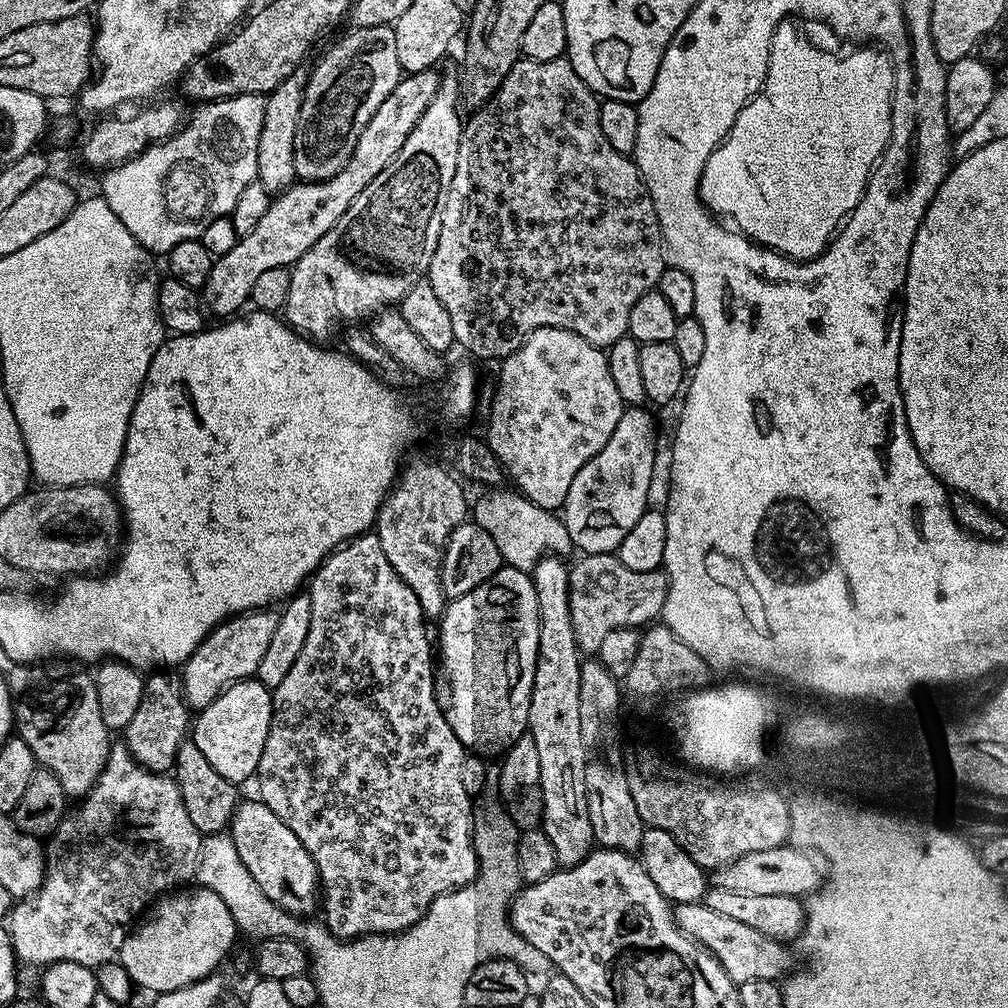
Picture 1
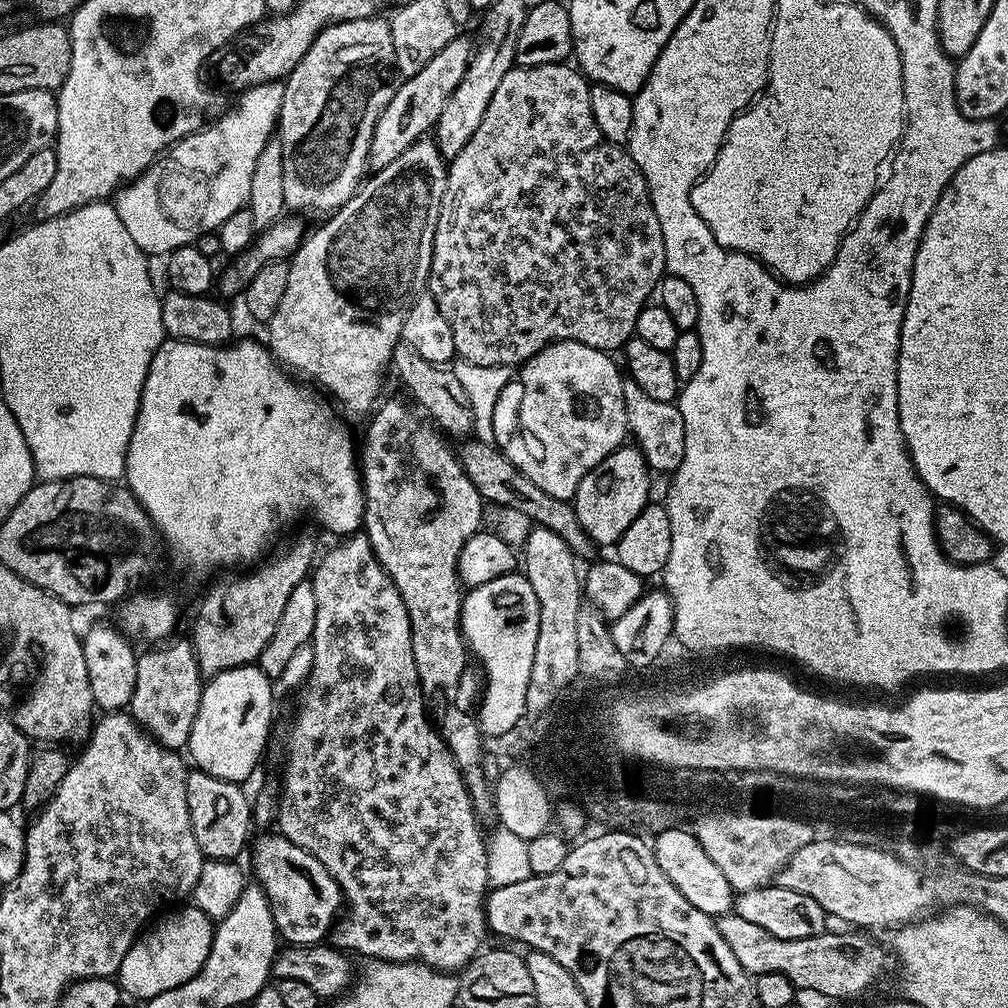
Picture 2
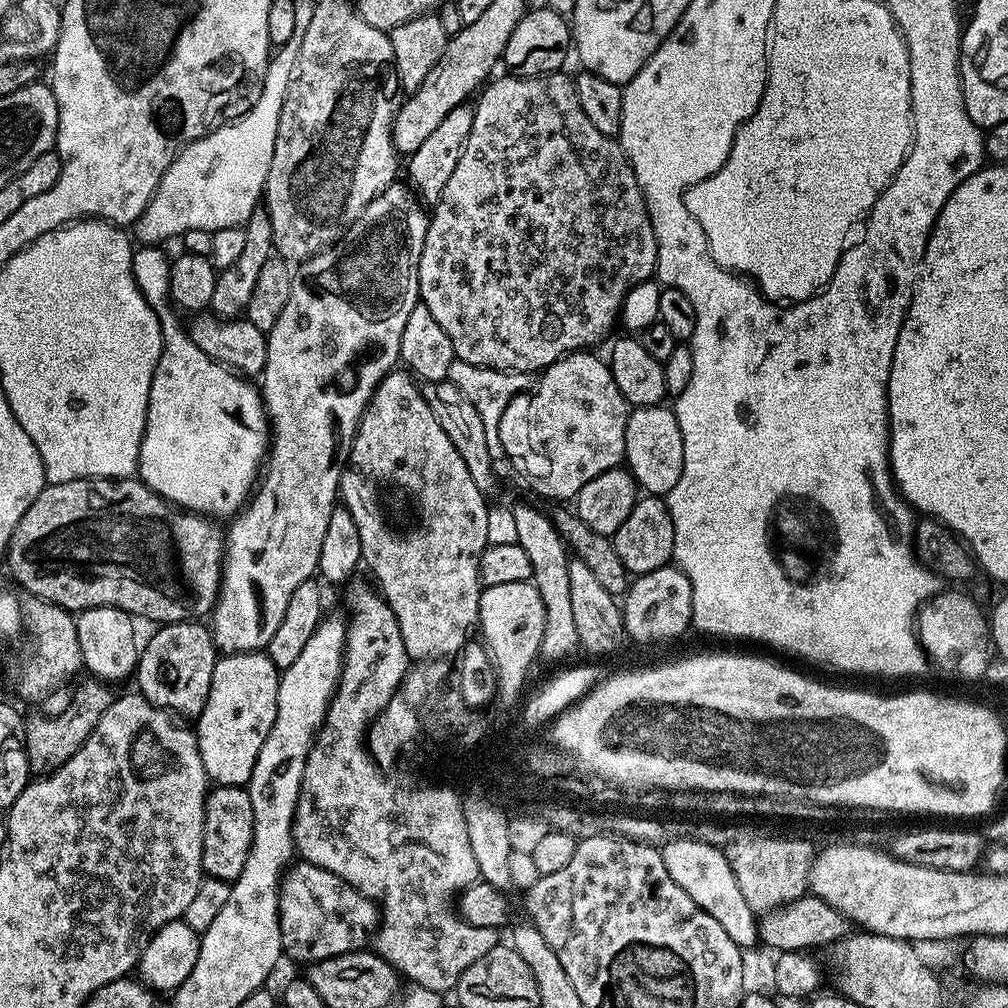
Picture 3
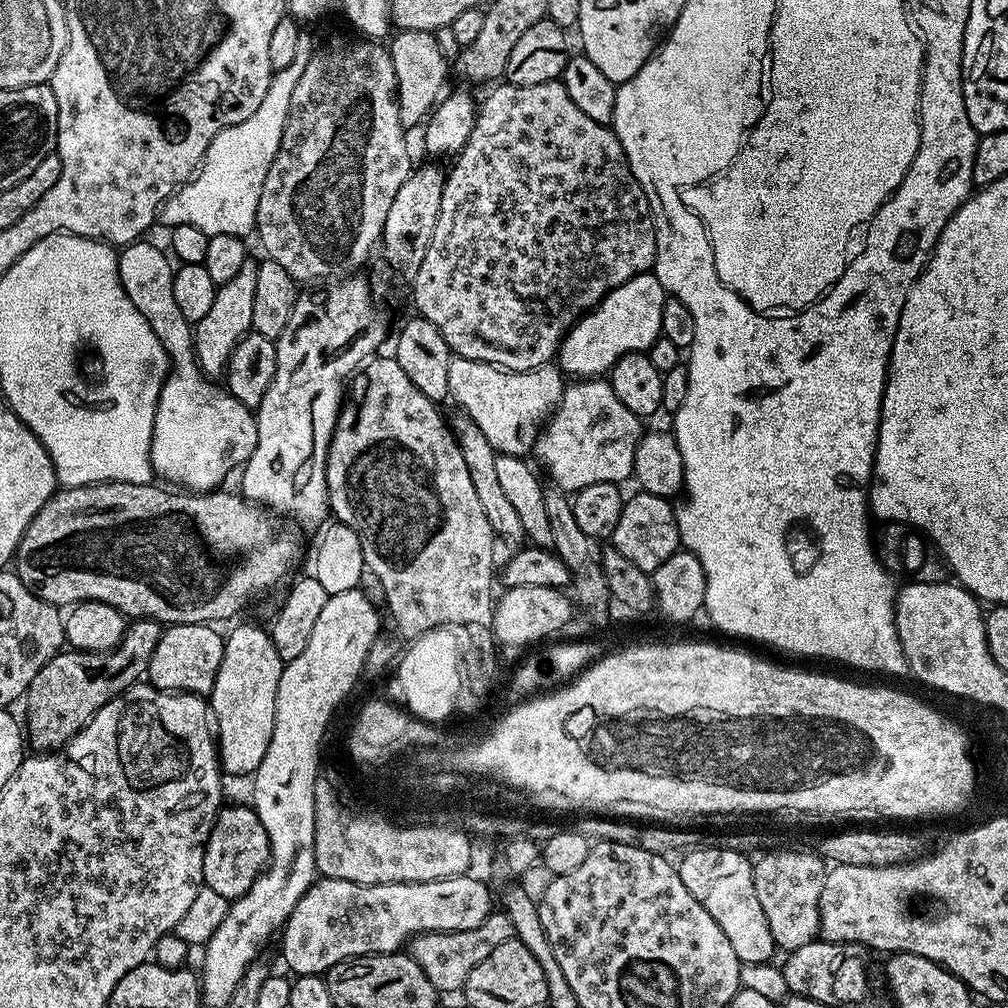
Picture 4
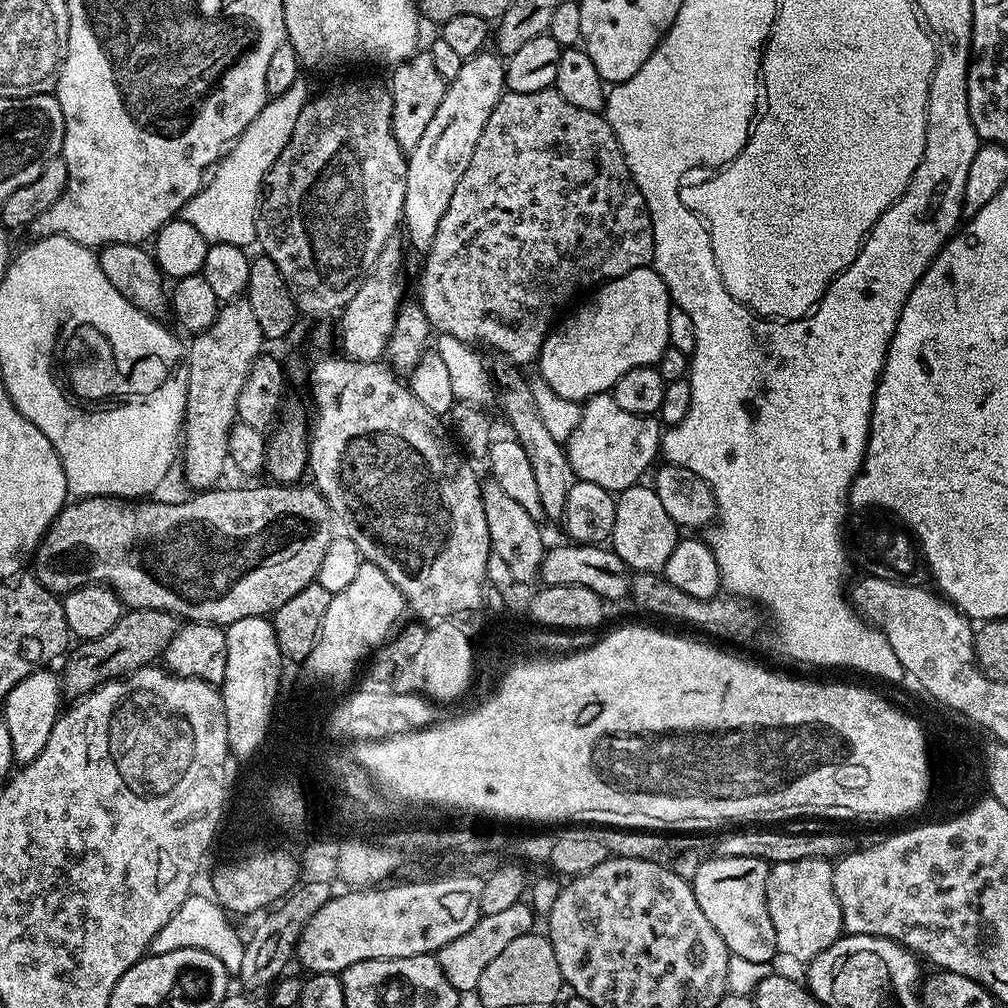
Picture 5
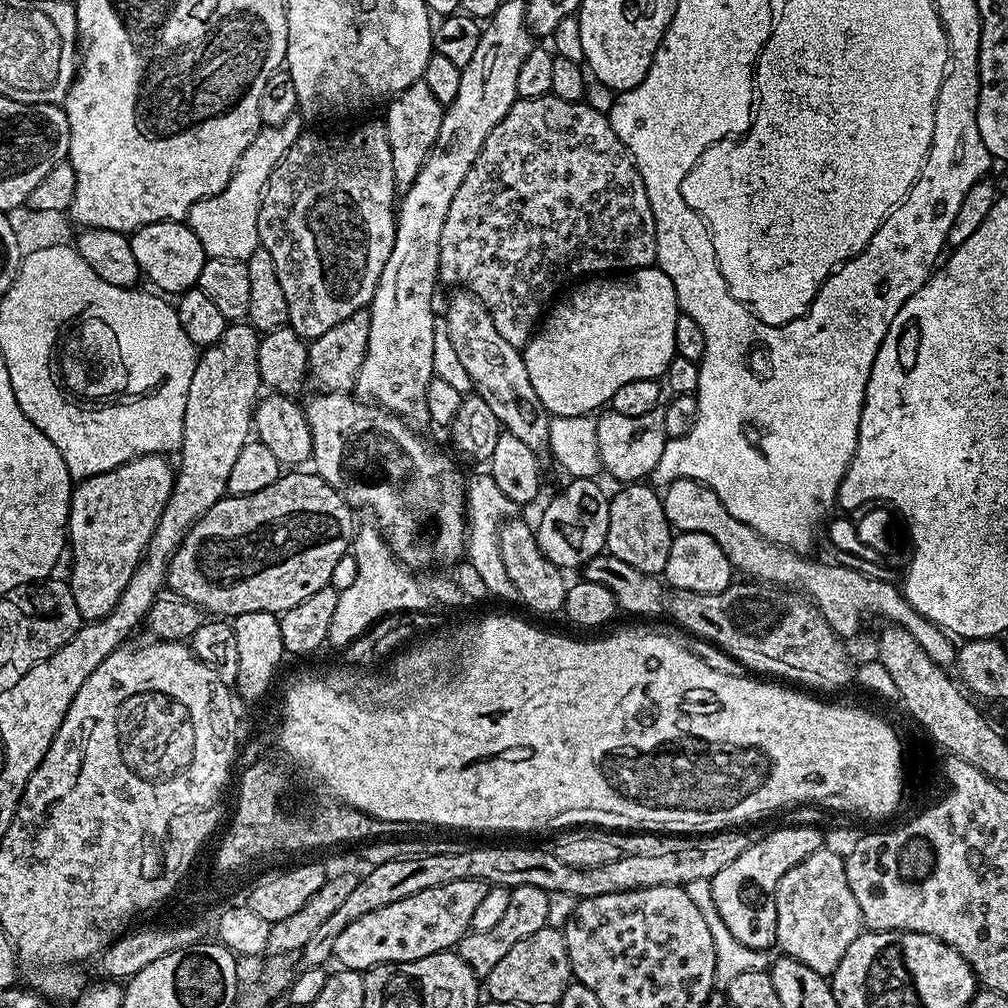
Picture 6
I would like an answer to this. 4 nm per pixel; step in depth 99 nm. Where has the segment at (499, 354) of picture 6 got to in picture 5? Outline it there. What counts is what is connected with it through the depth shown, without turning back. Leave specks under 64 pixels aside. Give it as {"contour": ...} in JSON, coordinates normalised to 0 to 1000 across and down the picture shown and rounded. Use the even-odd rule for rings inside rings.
{"contour":[[[512,363],[500,364],[504,365],[496,365],[490,369],[490,377],[494,382],[496,405],[500,408],[505,423],[508,424],[507,432],[516,439],[518,446],[522,446],[522,454],[526,454],[526,462],[530,466],[530,474],[534,481],[534,491],[541,513],[545,517],[547,515],[552,518],[559,517],[563,491],[569,479],[561,441],[548,435],[546,428],[542,427],[542,422],[538,419],[538,411],[531,402],[528,382],[524,377],[520,378],[520,373],[516,370],[519,368]]]}

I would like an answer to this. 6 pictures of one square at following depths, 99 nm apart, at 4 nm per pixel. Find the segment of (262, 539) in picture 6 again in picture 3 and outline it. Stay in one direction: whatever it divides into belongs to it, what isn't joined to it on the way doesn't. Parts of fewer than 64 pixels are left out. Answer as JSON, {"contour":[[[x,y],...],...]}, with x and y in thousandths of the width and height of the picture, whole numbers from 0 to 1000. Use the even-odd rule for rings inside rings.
{"contour":[[[84,474],[61,480],[45,479],[38,494],[30,498],[30,506],[26,506],[22,514],[18,514],[18,522],[14,522],[14,530],[10,530],[6,555],[8,555],[8,563],[12,566],[11,574],[13,576],[16,574],[15,578],[27,590],[62,601],[72,609],[78,609],[84,603],[93,601],[113,601],[132,613],[140,611],[143,615],[159,615],[155,617],[160,620],[176,619],[182,615],[193,616],[195,613],[205,612],[214,600],[214,590],[218,587],[218,561],[222,558],[224,539],[223,529],[214,520],[217,519],[168,500],[157,489],[144,482],[143,477],[138,474]]]}

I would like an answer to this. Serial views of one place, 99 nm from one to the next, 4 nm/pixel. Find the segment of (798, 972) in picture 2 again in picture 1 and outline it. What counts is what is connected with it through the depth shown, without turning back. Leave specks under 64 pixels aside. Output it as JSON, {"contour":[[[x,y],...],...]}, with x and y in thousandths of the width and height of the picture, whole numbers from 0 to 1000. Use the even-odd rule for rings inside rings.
{"contour":[[[696,895],[670,898],[669,908],[671,918],[681,928],[688,929],[693,937],[703,940],[712,954],[716,954],[720,966],[724,966],[724,970],[732,978],[736,974],[749,974],[752,970],[774,974],[787,963],[786,944],[782,941],[785,939],[781,936],[766,933],[737,915],[711,907]]]}

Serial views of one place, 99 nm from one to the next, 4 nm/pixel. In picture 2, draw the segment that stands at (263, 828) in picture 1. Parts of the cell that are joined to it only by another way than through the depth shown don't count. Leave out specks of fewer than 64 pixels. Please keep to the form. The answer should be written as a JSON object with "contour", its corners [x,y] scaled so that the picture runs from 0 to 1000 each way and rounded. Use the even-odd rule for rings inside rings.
{"contour":[[[280,828],[262,829],[253,837],[254,834],[248,841],[250,865],[254,868],[251,870],[268,895],[277,932],[283,938],[318,936],[339,905],[335,875],[331,875],[327,863],[312,847],[300,843],[300,839],[292,839]]]}

